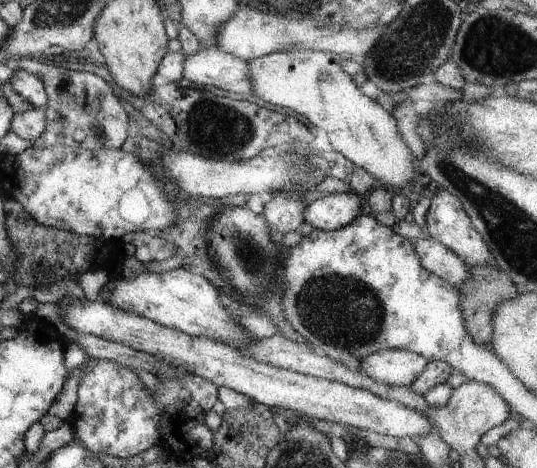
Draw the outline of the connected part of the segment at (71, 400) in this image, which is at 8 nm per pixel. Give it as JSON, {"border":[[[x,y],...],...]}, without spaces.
{"border":[[[86,357],[86,360],[80,364],[77,368],[66,376],[60,395],[57,395],[55,402],[50,406],[47,411],[51,416],[56,416],[62,419],[66,419],[75,411],[75,405],[77,402],[77,391],[81,382],[81,379],[85,374],[85,367],[87,361],[90,361],[90,357]]]}

